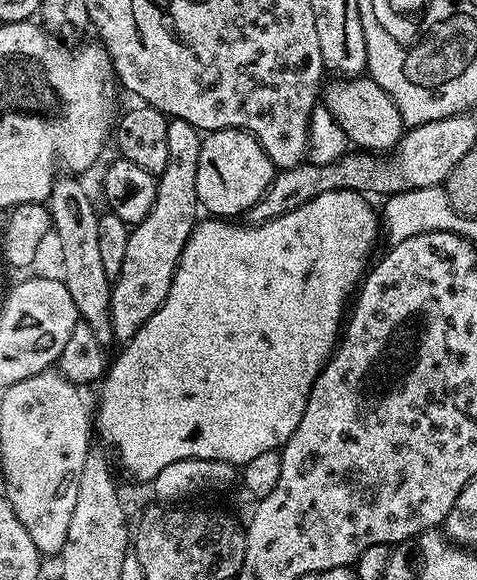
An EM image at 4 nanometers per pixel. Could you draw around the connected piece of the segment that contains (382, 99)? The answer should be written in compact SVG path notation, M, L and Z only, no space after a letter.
M368 76L330 77L323 86L323 106L343 128L350 143L361 152L392 152L397 149L397 143L407 129L395 100Z

